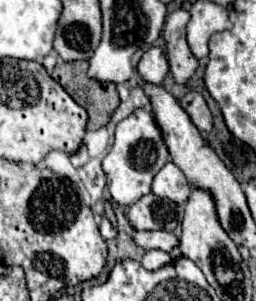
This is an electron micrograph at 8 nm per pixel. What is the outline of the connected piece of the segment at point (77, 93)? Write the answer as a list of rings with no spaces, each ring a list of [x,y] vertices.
[[[72,61],[72,63],[58,63],[52,71],[52,79],[58,79],[58,83],[66,89],[66,93],[70,93],[70,97],[88,111],[90,121],[88,121],[88,129],[100,129],[108,123],[110,115],[116,111],[120,99],[118,99],[118,91],[114,83],[106,83],[106,87],[100,81],[94,81],[86,75],[88,69],[88,61]]]

